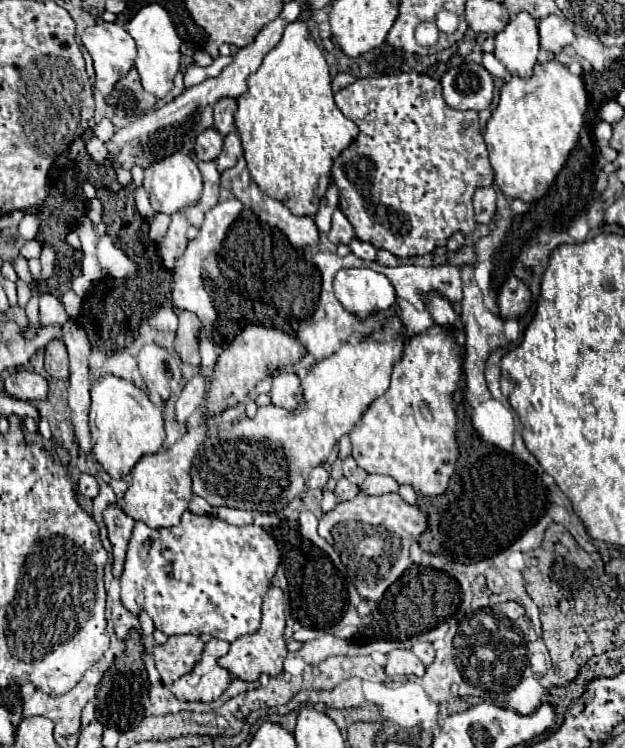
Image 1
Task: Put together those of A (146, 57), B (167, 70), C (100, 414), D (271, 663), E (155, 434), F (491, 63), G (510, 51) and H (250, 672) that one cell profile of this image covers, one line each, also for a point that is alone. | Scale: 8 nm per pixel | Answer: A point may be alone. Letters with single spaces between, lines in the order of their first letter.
A B
C E
D H
F
G

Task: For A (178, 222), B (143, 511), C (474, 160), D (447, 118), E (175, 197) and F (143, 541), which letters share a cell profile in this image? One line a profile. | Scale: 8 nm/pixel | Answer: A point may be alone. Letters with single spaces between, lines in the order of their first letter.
A
B
C D
E
F

